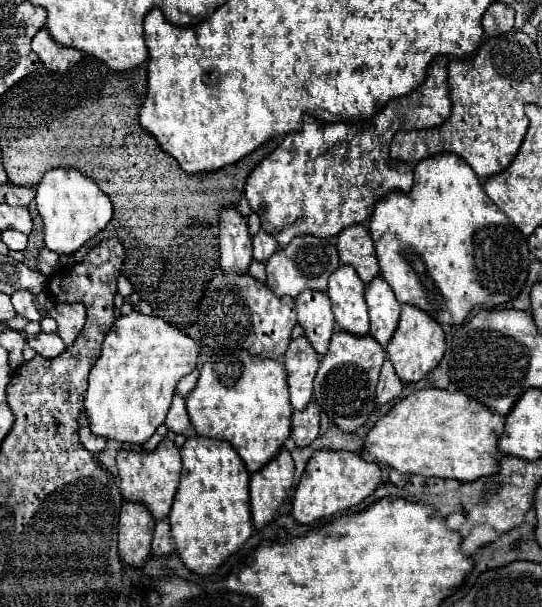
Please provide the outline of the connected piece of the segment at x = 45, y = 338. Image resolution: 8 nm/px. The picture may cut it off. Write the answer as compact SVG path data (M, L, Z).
M41 331L35 337L29 337L27 343L33 351L37 351L37 355L47 357L47 359L59 355L65 349L65 343L61 341L61 337L57 333L43 333Z

